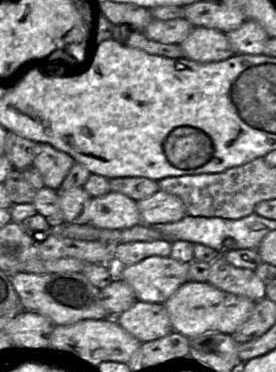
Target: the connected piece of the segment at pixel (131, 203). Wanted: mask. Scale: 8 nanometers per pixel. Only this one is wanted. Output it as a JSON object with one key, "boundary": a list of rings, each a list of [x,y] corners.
{"boundary":[[[116,191],[92,197],[90,223],[100,229],[124,229],[138,225],[141,215],[137,201]]]}

